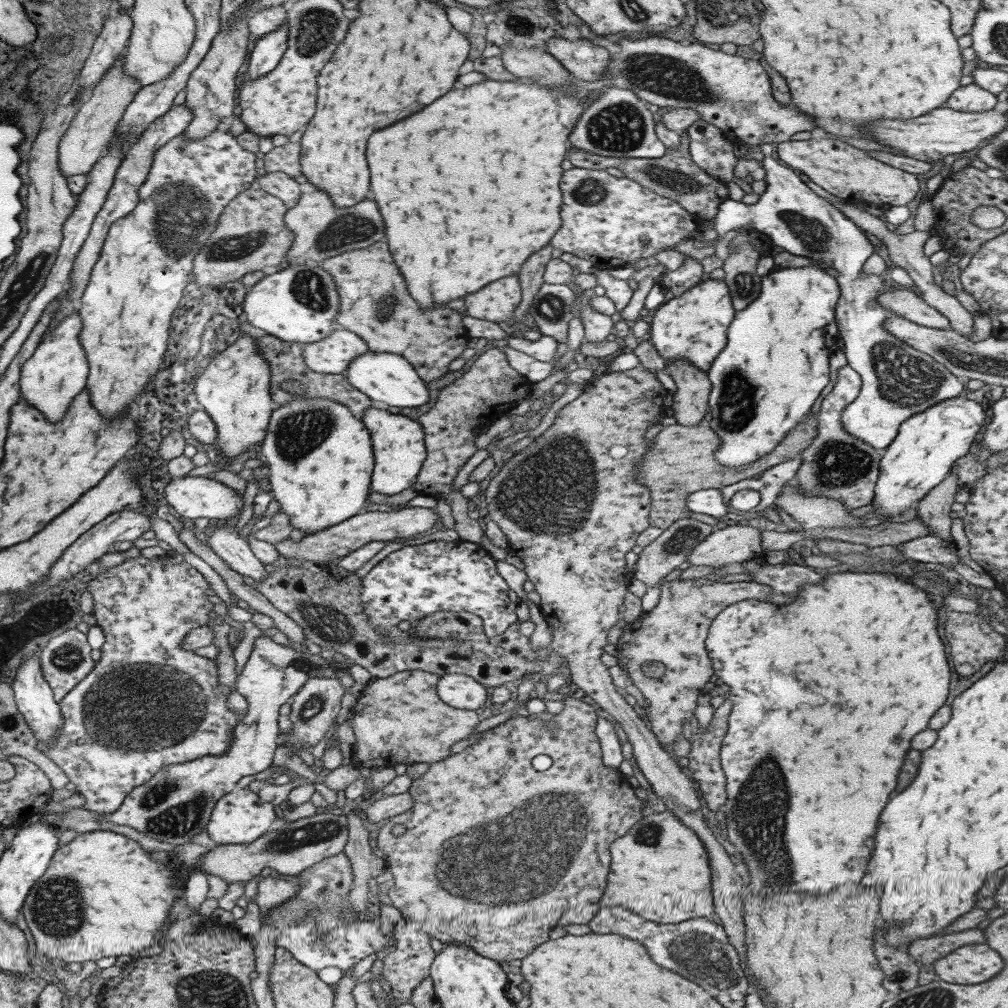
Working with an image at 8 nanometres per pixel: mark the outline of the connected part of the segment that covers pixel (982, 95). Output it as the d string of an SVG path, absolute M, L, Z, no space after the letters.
M974 83L959 86L944 107L958 112L986 112L998 106L996 96Z

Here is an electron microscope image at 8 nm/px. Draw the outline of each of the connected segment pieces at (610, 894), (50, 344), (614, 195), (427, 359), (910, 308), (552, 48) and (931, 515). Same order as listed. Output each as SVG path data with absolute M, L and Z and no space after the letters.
M647 806L642 813L641 820L638 820L625 836L617 838L609 846L609 852L611 852L609 876L607 876L605 892L602 892L598 902L595 904L584 903L575 908L567 909L558 918L557 925L563 927L567 924L588 924L596 910L603 904L607 904L607 906L629 904L631 912L639 914L641 918L643 918L643 912L645 912L645 920L649 918L649 920L655 920L655 922L661 924L677 924L689 920L689 918L699 918L699 916L703 918L703 916L713 914L711 892L709 892L711 890L709 864L707 864L705 848L699 842L699 838L667 808L663 812L656 812Z
M71 313L61 320L39 341L31 356L23 362L20 370L20 396L24 402L35 407L44 419L50 423L57 422L62 419L63 413L67 410L67 405L71 399L84 387L86 377L88 376L87 358L85 351L79 342L78 336L81 330L82 322L80 316Z
M572 167L561 176L561 226L548 242L552 248L559 248L561 252L573 254L583 260L605 260L611 266L632 265L639 258L653 261L653 254L679 242L682 238L694 238L697 231L705 228L704 220L683 211L674 200L659 196L648 188L629 177L613 177L603 169L586 169Z
M383 241L374 242L367 248L350 250L341 254L330 256L316 263L333 279L337 296L339 297L338 311L334 316L336 327L354 332L367 345L370 352L381 354L389 352L401 356L407 360L417 373L417 376L428 383L439 378L448 372L448 364L459 357L462 350L465 350L467 341L470 339L461 323L462 316L458 311L447 306L423 310L415 300L407 294L405 281L396 264L393 264L393 257L388 246Z
M885 287L877 296L876 301L889 314L903 317L919 326L949 330L947 318L934 309L933 306L923 302L913 291Z
M556 36L548 38L543 46L560 66L575 79L593 82L601 80L610 54L604 47L594 46L587 39L569 41Z
M949 473L916 502L916 516L928 528L929 536L951 541L949 506L957 490L959 487L956 485L956 474Z

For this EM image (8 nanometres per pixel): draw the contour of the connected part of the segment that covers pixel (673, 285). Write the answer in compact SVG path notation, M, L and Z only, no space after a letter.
M688 257L677 269L667 269L663 274L660 274L655 283L663 288L665 294L676 297L701 281L701 274L703 271L700 263Z

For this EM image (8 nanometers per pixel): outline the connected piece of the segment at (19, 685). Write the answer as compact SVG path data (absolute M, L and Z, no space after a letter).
M31 655L19 664L10 687L12 688L12 699L16 705L16 710L23 715L36 740L41 741L44 745L52 743L62 723L61 708L59 704L53 701L52 691L43 678L38 657Z

